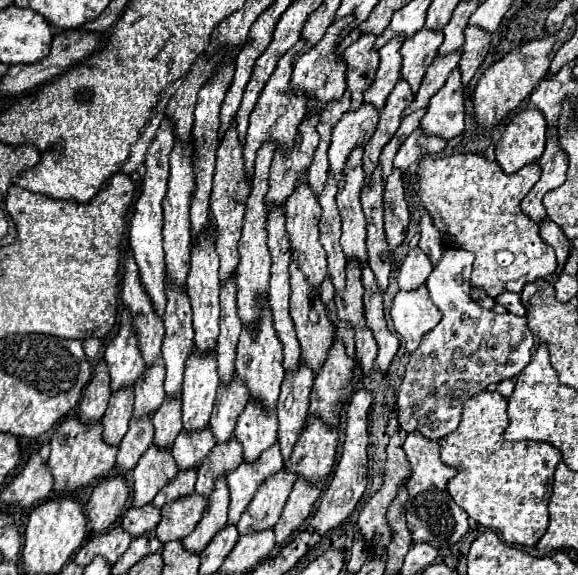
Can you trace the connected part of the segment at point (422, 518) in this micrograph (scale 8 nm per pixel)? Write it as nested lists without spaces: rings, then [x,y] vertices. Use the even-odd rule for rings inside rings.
[[[419,432],[407,436],[403,450],[411,464],[411,478],[407,480],[409,500],[405,504],[405,518],[407,518],[407,528],[411,532],[411,542],[413,544],[427,542],[439,550],[457,544],[469,528],[467,512],[461,510],[445,490],[447,480],[451,480],[457,470],[445,466],[439,460],[439,442],[423,438]]]

